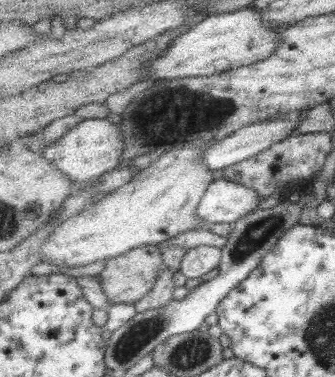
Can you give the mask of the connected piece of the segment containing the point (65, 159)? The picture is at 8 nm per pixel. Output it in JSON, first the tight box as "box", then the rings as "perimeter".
{"box":[42,119,126,182],"perimeter":[[[84,119],[60,140],[45,146],[42,154],[72,181],[89,182],[122,166],[122,151],[126,151],[126,142],[122,142],[120,130],[122,128],[107,119]]]}

